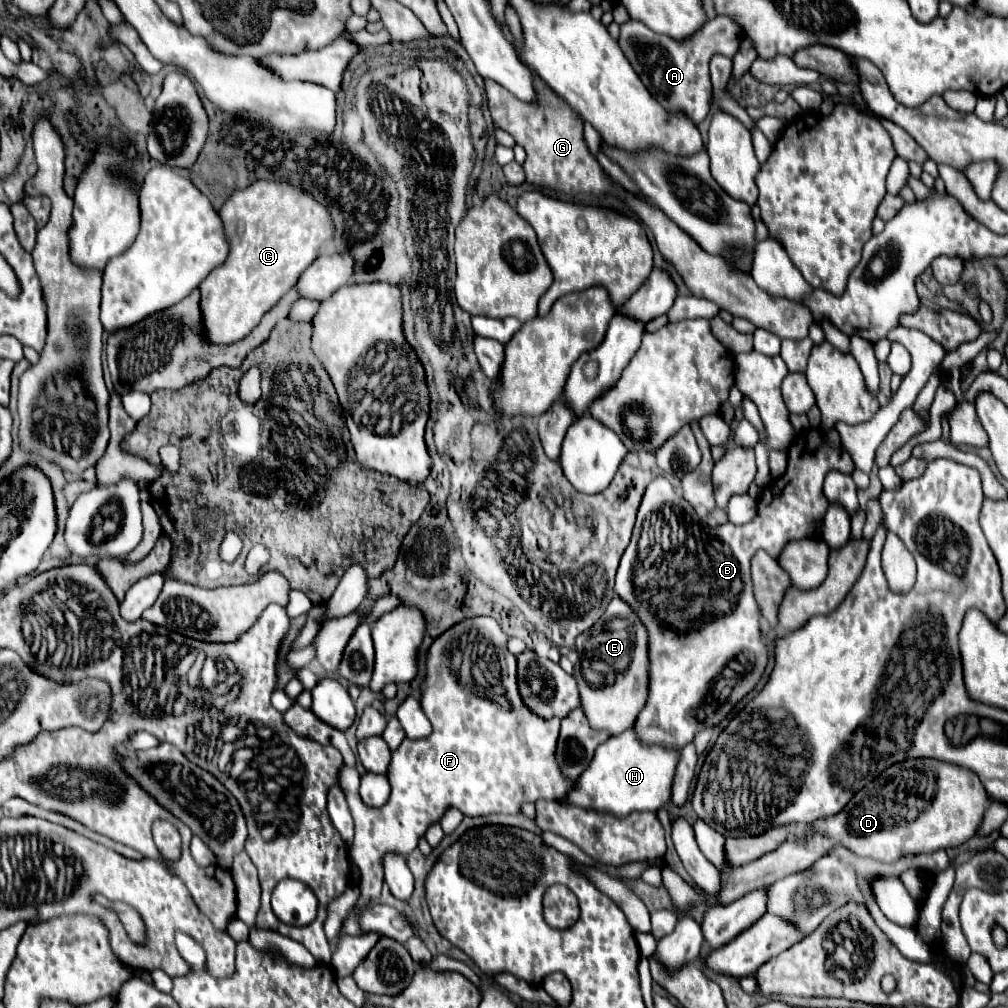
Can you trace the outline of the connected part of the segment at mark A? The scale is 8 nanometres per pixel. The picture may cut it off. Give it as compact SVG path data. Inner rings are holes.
M717 16L709 20L695 38L689 40L673 40L663 34L655 34L645 24L637 20L629 20L621 26L619 46L627 60L631 62L633 70L639 74L645 88L655 96L655 100L669 112L669 114L685 114L693 122L703 122L711 110L713 88L709 80L709 60L715 54L723 52L737 52L743 34L739 24L733 18Z

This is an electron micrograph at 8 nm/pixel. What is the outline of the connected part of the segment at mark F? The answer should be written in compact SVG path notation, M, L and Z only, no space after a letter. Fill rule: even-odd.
M481 616L481 618L471 618L471 620L463 620L463 622L461 622L461 624L457 624L457 626L453 626L453 628L451 628L451 630L447 630L447 632L445 632L445 634L443 634L443 636L439 636L439 638L437 638L437 640L435 640L435 642L433 642L433 644L431 644L431 648L429 648L429 658L427 658L427 680L425 680L425 684L427 684L427 686L425 686L425 690L423 690L423 698L421 698L421 706L423 706L423 712L425 712L425 716L427 716L427 718L429 718L429 720L431 720L431 724L433 724L433 734L431 734L431 736L429 736L429 738L425 738L425 740L405 740L405 742L403 742L403 744L401 744L401 746L399 746L399 748L397 748L397 750L395 750L395 752L393 752L393 758L391 758L391 766L389 766L389 784L391 784L391 798L389 798L389 802L387 802L387 804L385 804L385 806L381 806L381 808L365 808L365 806L363 806L363 802L361 802L361 797L360 797L360 795L359 795L359 792L358 792L358 789L359 789L359 783L360 783L360 781L361 781L361 775L360 775L360 774L359 774L359 772L358 772L358 771L357 771L357 770L356 770L356 768L351 768L351 767L349 767L349 766L341 766L341 772L339 772L339 782L337 782L337 786L339 786L339 788L341 788L341 792L343 792L343 794L345 794L345 800L347 800L347 806L349 806L349 810L351 810L351 816L353 816L353 822L355 822L355 842L353 842L353 846L351 846L351 860L353 860L353 864L355 864L355 866L357 866L357 868L359 868L359 870L361 870L361 872L363 872L363 880L361 880L361 898L359 898L359 902L357 902L357 906L355 906L355 908L353 908L353 910L351 910L351 914L349 914L349 916L347 916L347 920L345 920L345 924L343 924L343 930L341 930L341 932L343 932L343 934L347 934L347 936L353 936L353 934L363 934L363 930L361 930L361 928L359 928L359 922L357 922L357 916L359 916L359 912L361 912L361 910L363 910L363 908L365 908L365 906L367 906L367 904L369 904L369 900L371 900L371 898L377 898L377 896L379 896L379 894L381 894L381 886L383 886L383 866L381 866L381 860L383 860L383 856L385 856L385 854L387 854L387 852L399 852L399 854L403 854L403 856L407 856L407 854L411 854L411 852L413 852L413 850L415 850L415 848L417 848L417 844L419 844L419 838L421 838L421 836L423 836L423 834L425 834L425 832L427 832L427 828L429 828L429 826L431 826L431 824L435 824L435 822L439 822L439 820L441 820L441 816L443 816L443 814L445 814L445 810L447 810L447 808L451 808L451 806L453 806L453 808L457 808L457 810L461 810L461 812L463 812L463 814L465 814L465 816L487 816L487 814L519 814L519 806L521 806L521 804L523 804L523 802L535 802L535 800L539 800L539 798L543 798L543 800L555 800L555 802L563 802L563 800L565 800L565 798L567 798L567 794L569 794L569 792L571 792L571 790L573 790L573 788L575 788L575 780L569 780L569 778L563 778L563 772L561 772L561 770L559 770L559 762L557 762L557 758L555 758L555 746L557 746L557 738L559 738L559 720L557 720L557 718L553 718L553 720L543 720L543 718L539 718L539 716L535 716L535 714L531 714L531 710L527 710L527 708L525 708L525 704L523 704L523 702L521 702L521 696L519 696L519 690L517 690L517 676L515 676L515 672L517 672L517 660L515 660L515 656L513 656L513 654L509 654L509 652L507 652L507 634L505 634L505 632L503 632L503 630L501 630L501 626L499 626L499 624L497 624L497 620L493 620L493 618L489 618L489 616ZM481 634L487 634L487 638L491 638L491 642L495 642L495 646L499 646L499 660L497 660L497 652L495 652L495 646L493 646L493 644L489 644L489 642L487 642L487 640L485 640L485 638L483 638L483 636L481 636ZM447 642L451 642L451 670L447 670L447 658L443 658L443 654L447 654ZM499 662L503 662L503 688L501 688L501 690L503 690L503 698L507 698L507 704L509 704L509 710L507 710L507 708L503 708L503 706L499 706L499 702L487 702L487 698L475 698L475 694L471 694L471 690L477 690L477 692L481 692L481 690L483 690L483 688L481 688L481 686L483 686L483 684L485 684L485 686L487 686L487 682L491 682L491 684L493 684L493 680L499 680L499 678L501 678L501 666L499 666Z

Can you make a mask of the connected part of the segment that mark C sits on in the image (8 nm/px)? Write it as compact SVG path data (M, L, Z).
M257 180L233 192L219 214L231 252L227 262L201 282L201 312L205 336L211 342L237 342L295 286L303 270L319 256L323 242L333 238L335 224L327 206L303 186L273 180Z

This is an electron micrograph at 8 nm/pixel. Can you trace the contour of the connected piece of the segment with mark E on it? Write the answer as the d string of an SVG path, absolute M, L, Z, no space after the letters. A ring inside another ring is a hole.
M615 596L603 614L603 618L585 634L577 638L577 654L579 654L579 672L577 684L581 690L581 706L589 724L595 730L607 730L613 736L631 728L647 702L647 630L639 616L631 610L627 602Z

